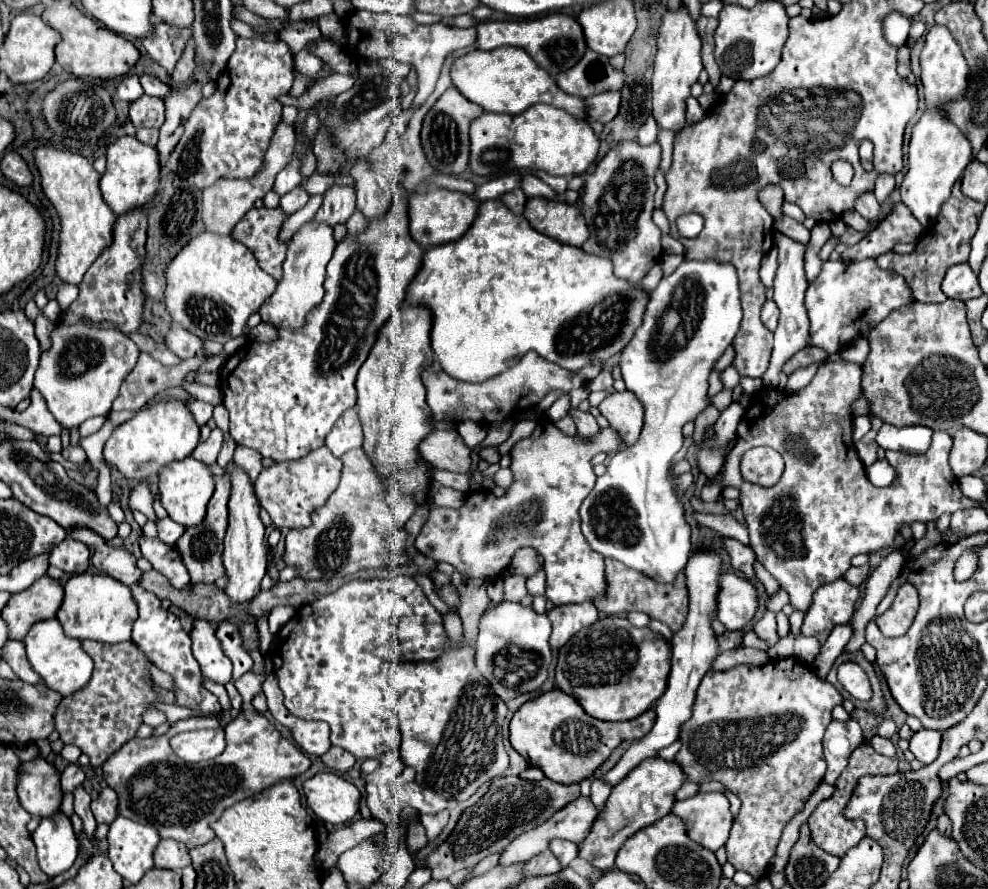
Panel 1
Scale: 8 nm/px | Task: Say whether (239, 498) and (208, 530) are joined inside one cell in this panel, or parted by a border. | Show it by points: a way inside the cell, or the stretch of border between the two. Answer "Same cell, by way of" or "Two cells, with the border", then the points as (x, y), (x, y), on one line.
Two cells, with the border (225, 475), (228, 475), (230, 479), (230, 497), (227, 505), (228, 527), (226, 530), (224, 540), (223, 553), (223, 563), (226, 567), (225, 576)

